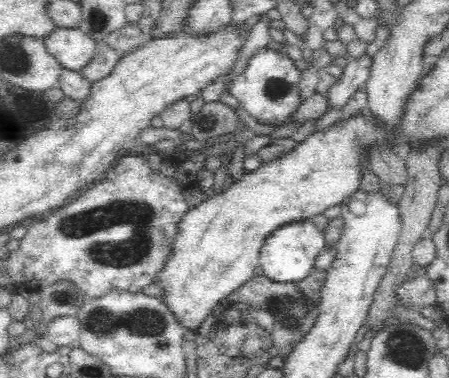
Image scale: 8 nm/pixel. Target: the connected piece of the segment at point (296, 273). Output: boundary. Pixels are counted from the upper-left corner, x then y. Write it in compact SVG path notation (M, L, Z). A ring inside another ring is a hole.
M313 220L288 224L272 232L259 250L258 266L275 282L297 283L316 268L318 254L326 245L325 233L315 227Z

